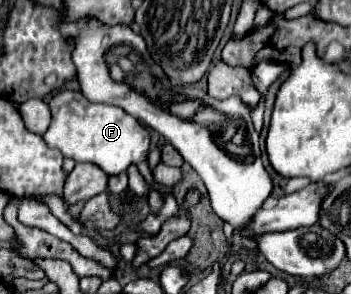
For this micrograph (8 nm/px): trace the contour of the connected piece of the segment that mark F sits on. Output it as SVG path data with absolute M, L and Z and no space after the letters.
M60 90L52 96L48 106L52 110L52 124L46 130L44 140L50 148L60 150L64 156L74 158L76 162L92 162L110 176L124 172L130 164L136 164L147 183L150 186L155 183L152 170L146 166L150 134L134 116L126 114L118 106L88 102L76 90Z

